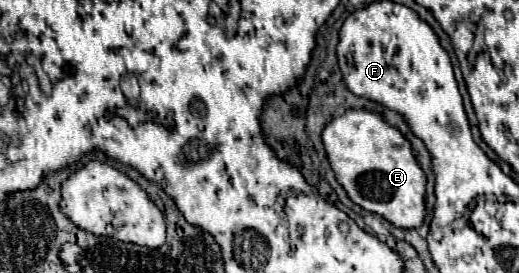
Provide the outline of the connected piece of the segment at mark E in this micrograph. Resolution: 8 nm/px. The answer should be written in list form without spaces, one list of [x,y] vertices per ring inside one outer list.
[[[347,110],[345,114],[337,116],[323,128],[323,146],[327,152],[327,160],[331,170],[335,172],[337,182],[343,186],[347,196],[367,212],[383,216],[397,228],[419,228],[425,218],[425,174],[419,168],[411,144],[391,128],[379,114],[371,114],[367,110]]]

